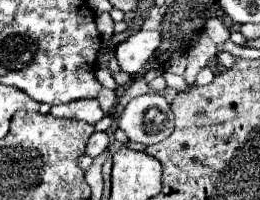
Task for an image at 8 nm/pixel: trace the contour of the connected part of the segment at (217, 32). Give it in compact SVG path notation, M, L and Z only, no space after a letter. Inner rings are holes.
M209 19L205 29L205 33L217 43L217 53L223 52L223 43L229 39L229 31L225 29L225 25L219 19Z

